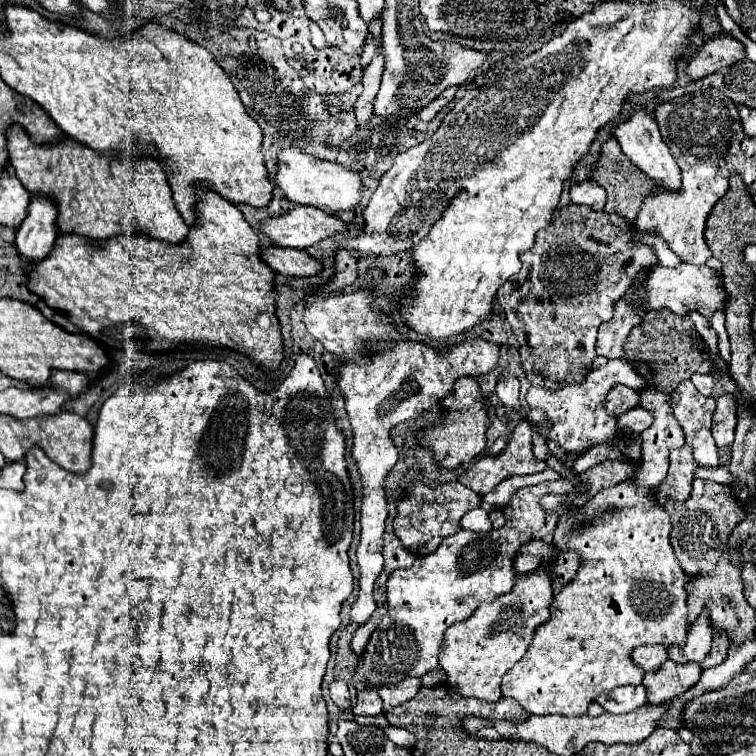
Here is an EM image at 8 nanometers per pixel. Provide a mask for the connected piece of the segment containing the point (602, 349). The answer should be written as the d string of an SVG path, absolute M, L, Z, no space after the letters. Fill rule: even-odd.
M618 301L614 305L614 315L610 321L600 325L596 351L608 359L616 359L622 355L622 343L632 327L640 325L640 311L636 311L628 301Z

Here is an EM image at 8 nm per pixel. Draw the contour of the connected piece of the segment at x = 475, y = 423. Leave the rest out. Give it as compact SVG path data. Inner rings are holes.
M460 377L454 383L454 389L456 393L452 393L450 397L446 397L446 401L442 401L442 405L446 405L442 425L416 433L416 439L424 447L432 449L436 459L440 459L442 465L448 469L454 469L460 463L470 463L474 457L478 457L486 449L486 431L490 427L488 405L480 389L480 383L474 377Z

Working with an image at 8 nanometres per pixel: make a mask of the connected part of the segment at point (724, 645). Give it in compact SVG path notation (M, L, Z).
M722 631L714 633L712 649L710 649L708 657L700 663L700 665L702 665L702 669L708 669L708 667L714 667L714 665L720 665L720 663L726 659L728 645L730 645L730 639L728 639L728 635L726 635L726 633L722 633Z

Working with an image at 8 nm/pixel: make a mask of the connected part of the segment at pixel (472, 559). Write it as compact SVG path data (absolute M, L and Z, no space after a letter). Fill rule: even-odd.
M558 479L520 489L504 507L506 525L502 529L488 533L460 531L446 537L432 555L416 557L412 567L392 571L386 583L388 613L372 633L366 653L356 667L354 687L368 689L376 683L396 683L438 669L444 631L468 619L480 603L510 593L518 575L512 563L518 547L532 541L532 535L546 523L546 511L540 499L544 495L566 495L570 493L568 487L574 485L568 479Z

